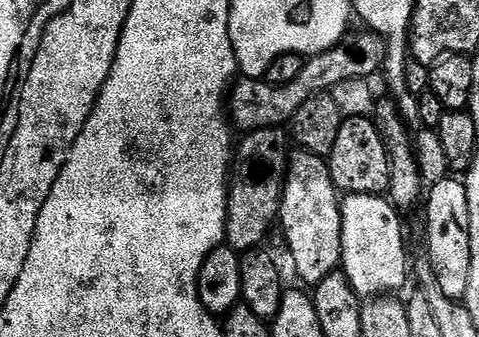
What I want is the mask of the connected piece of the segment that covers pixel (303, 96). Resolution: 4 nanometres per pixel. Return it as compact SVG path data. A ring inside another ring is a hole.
M360 29L346 34L344 40L334 47L322 49L321 53L312 55L306 61L303 72L299 72L299 76L291 80L291 84L272 86L263 80L242 77L241 82L235 83L229 94L229 114L233 117L234 124L241 132L268 126L284 127L293 119L295 112L299 112L299 108L303 108L303 104L311 100L313 94L329 91L339 107L342 119L370 117L377 109L379 95L373 91L372 84L365 78L382 69L385 47L382 39L372 30Z

